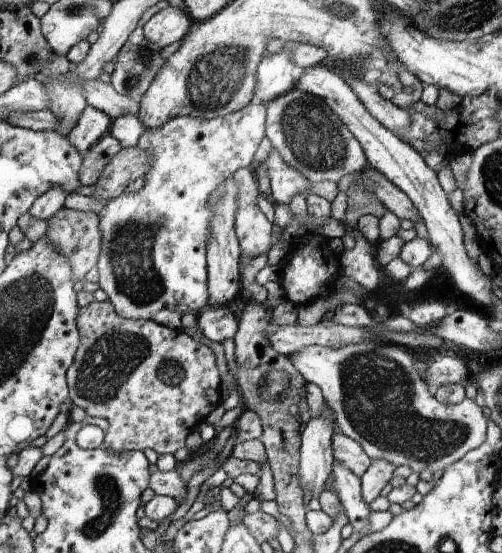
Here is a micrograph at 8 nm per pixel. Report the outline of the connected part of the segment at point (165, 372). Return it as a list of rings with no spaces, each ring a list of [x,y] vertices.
[[[93,300],[90,305],[80,308],[78,317],[76,318],[79,329],[79,346],[74,358],[74,363],[67,371],[67,384],[70,387],[71,405],[82,407],[88,416],[95,418],[106,418],[109,422],[107,435],[104,437],[100,448],[110,451],[126,451],[126,450],[142,450],[154,449],[158,455],[169,453],[174,455],[176,451],[184,447],[186,437],[194,431],[194,427],[214,411],[214,407],[220,403],[220,375],[218,375],[218,367],[216,367],[216,357],[214,352],[204,344],[197,343],[190,333],[184,330],[169,328],[152,320],[144,319],[126,319],[115,310],[114,304],[110,300],[98,302]]]

